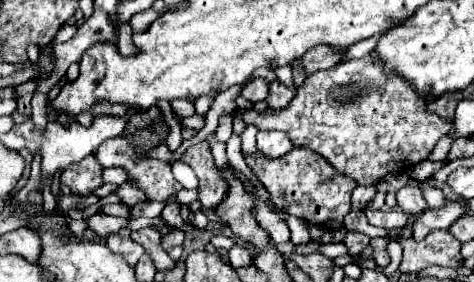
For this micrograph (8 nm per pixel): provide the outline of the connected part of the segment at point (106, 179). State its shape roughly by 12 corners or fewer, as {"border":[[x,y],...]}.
{"border":[[122,167],[103,170],[104,183],[121,185],[127,180]]}

